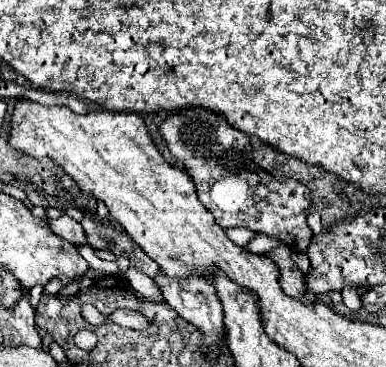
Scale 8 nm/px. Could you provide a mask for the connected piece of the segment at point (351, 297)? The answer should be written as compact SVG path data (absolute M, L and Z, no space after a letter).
M353 287L345 289L341 295L343 295L343 303L345 303L353 313L357 313L357 311L361 309L361 297L359 297L357 291L353 291Z

